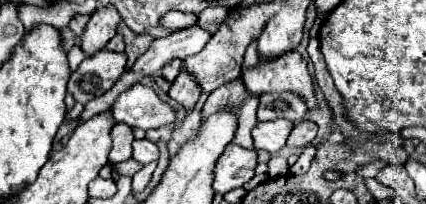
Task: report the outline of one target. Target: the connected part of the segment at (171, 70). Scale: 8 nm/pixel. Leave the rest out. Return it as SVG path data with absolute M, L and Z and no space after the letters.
M173 59L173 61L169 61L167 65L163 65L163 69L161 69L161 75L171 83L177 75L179 75L179 71L181 71L181 59Z

